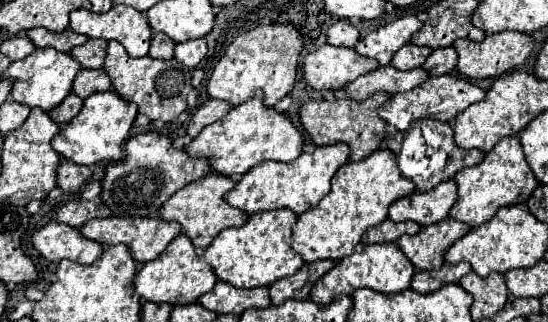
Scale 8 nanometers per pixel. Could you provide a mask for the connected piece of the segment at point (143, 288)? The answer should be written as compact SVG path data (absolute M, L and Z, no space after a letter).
M180 233L158 259L142 265L134 285L136 285L136 293L144 301L186 305L186 303L196 303L204 293L208 293L216 285L216 281L218 281L216 273L210 269L206 261L202 261L192 241L184 233Z

